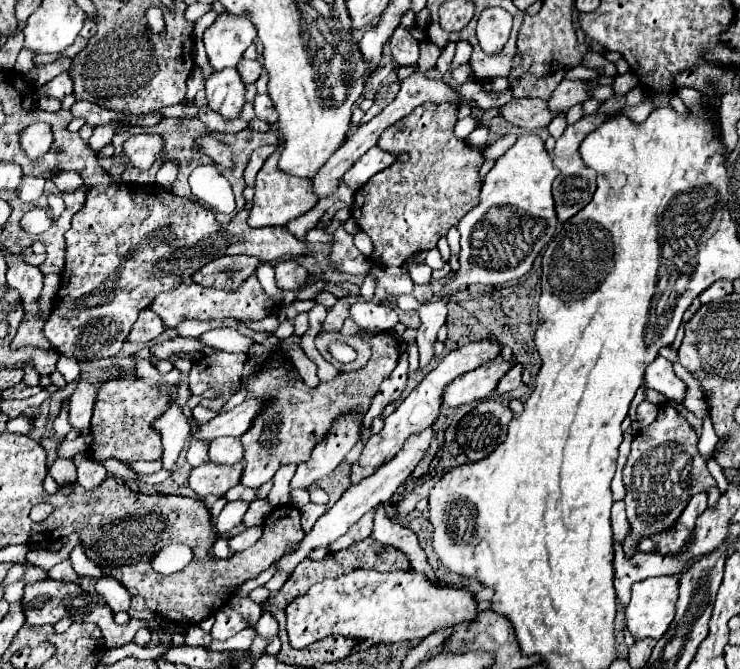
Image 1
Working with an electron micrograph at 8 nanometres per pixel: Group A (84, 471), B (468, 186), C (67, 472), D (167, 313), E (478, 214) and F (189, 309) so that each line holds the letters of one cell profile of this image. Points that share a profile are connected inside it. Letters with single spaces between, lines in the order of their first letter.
A
B
C
D F
E

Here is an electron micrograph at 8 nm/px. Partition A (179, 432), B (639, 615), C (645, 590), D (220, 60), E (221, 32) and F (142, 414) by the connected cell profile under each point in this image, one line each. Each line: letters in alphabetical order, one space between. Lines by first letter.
A
B C
D E
F

